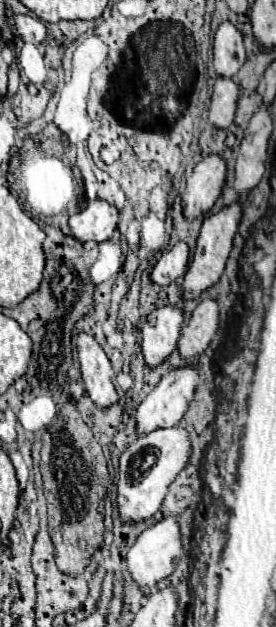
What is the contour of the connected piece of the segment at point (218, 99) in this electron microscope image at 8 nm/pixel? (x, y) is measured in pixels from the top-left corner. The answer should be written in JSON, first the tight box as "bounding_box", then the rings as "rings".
{"bounding_box":[210,76,240,128],"rings":[[[218,76],[214,94],[212,94],[212,104],[210,104],[210,122],[216,128],[226,128],[234,122],[238,94],[240,94],[240,88],[234,82],[234,78]]]}

